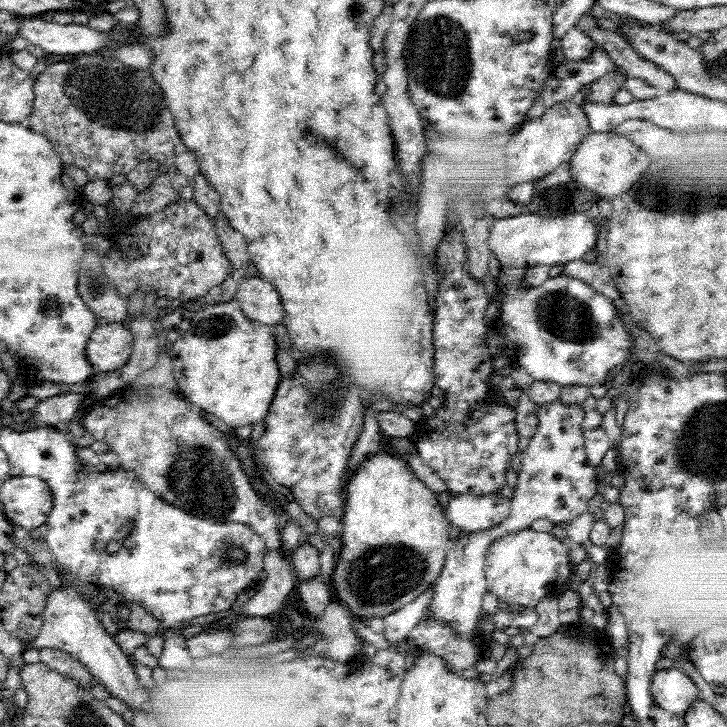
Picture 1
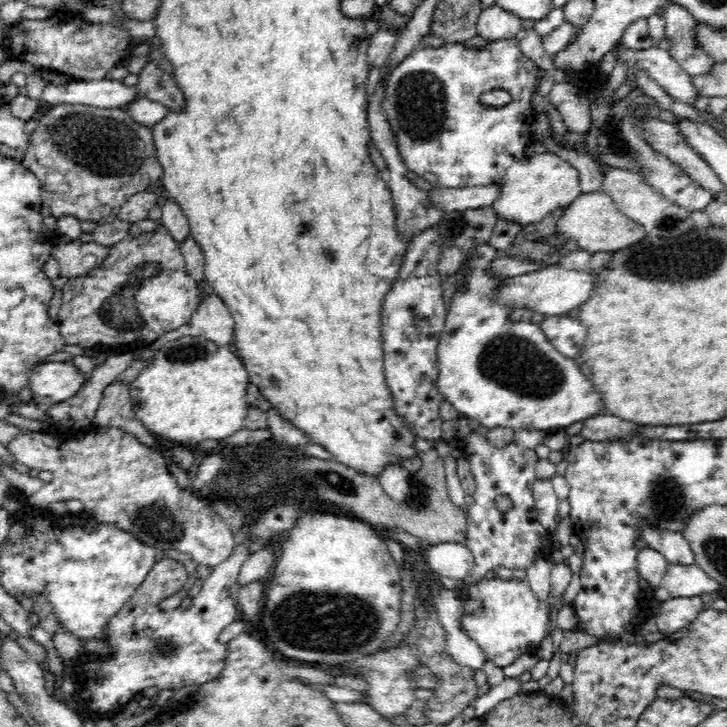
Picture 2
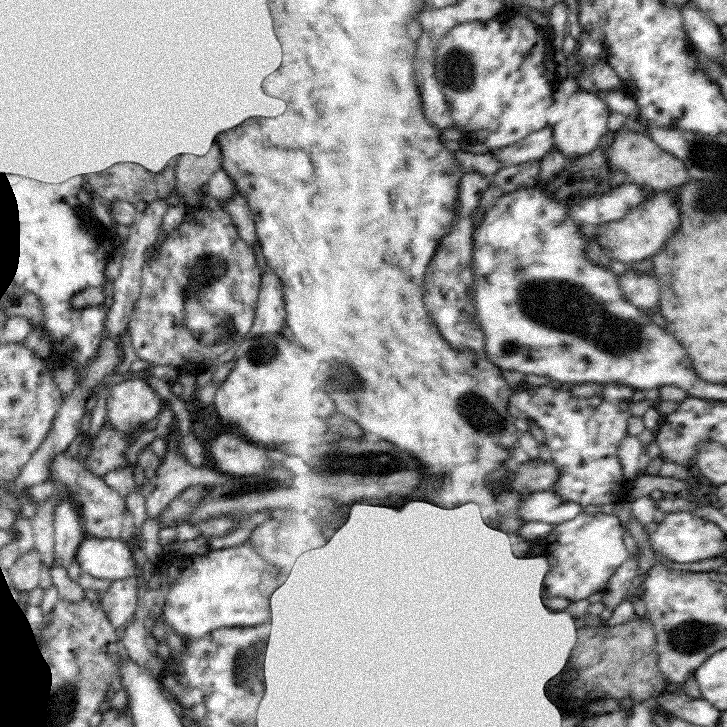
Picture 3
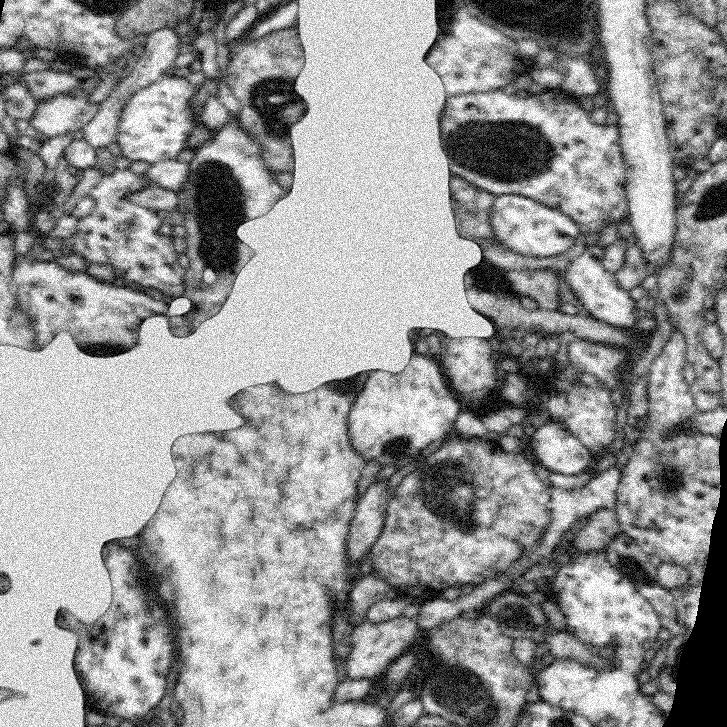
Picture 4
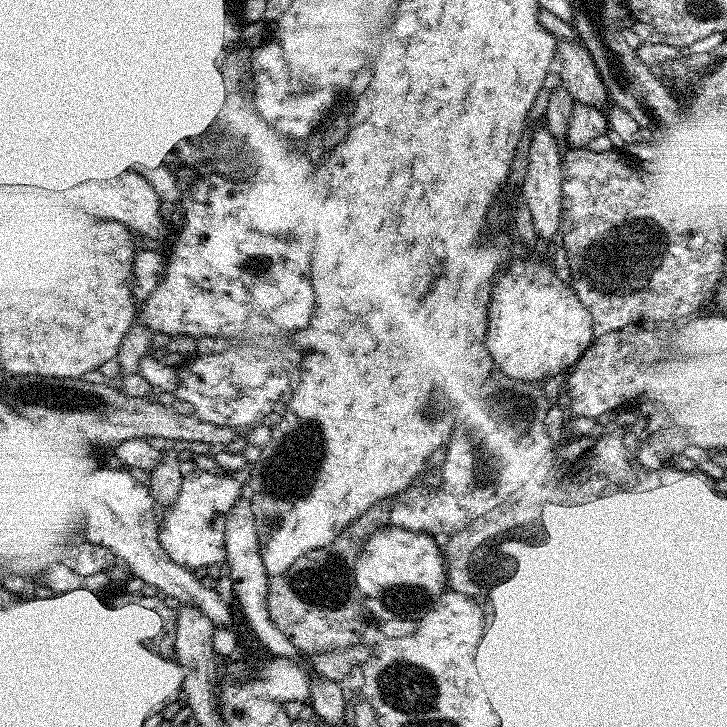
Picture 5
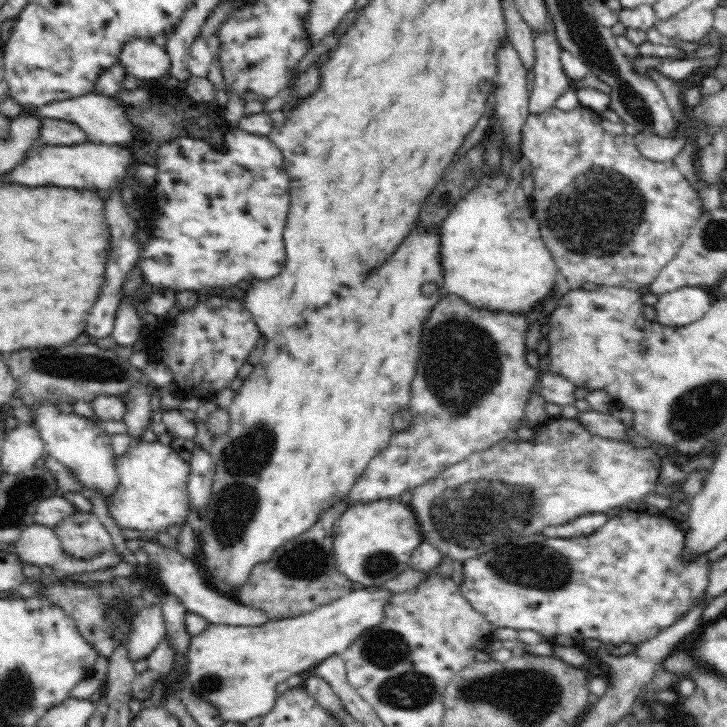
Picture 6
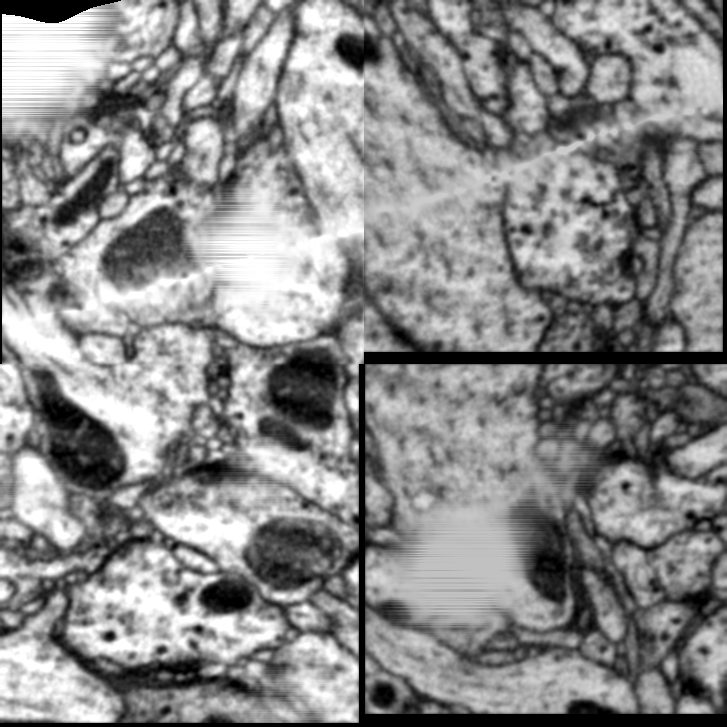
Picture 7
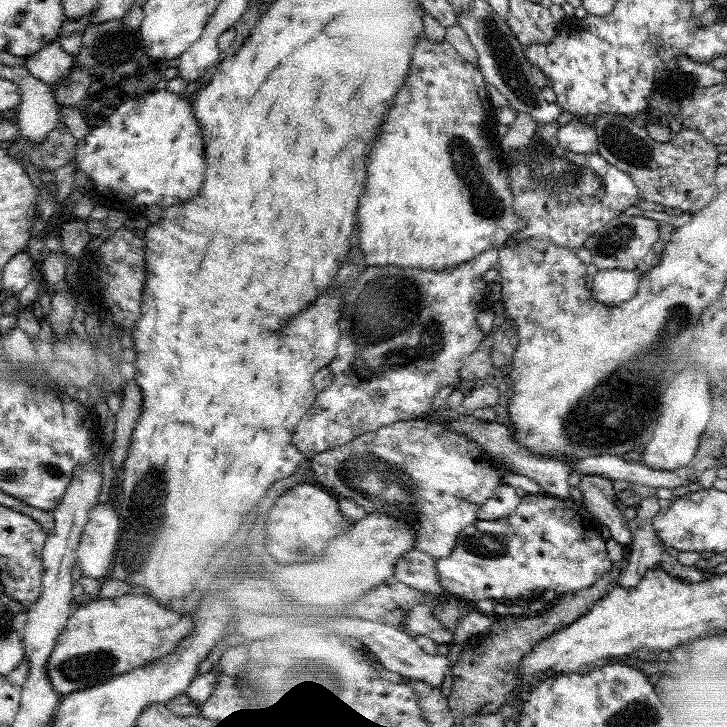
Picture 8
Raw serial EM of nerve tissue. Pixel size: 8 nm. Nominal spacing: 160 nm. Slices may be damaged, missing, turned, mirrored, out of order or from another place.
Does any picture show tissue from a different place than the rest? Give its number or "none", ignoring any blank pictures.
none

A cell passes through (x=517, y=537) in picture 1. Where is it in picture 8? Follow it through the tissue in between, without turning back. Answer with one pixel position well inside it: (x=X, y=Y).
(x=25, y=447)

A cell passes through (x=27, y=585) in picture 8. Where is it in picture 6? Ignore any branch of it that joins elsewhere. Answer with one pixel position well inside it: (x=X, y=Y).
(x=84, y=536)

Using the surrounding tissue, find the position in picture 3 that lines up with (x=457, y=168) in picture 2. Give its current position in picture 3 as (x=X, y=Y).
(x=496, y=129)

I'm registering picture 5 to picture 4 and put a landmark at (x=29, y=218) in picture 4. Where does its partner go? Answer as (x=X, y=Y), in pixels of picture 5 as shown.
(x=128, y=385)

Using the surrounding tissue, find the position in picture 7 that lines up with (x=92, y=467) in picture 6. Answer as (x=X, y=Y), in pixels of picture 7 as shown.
(x=666, y=494)

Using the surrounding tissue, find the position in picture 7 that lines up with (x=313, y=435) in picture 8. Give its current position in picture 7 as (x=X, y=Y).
(x=371, y=498)

